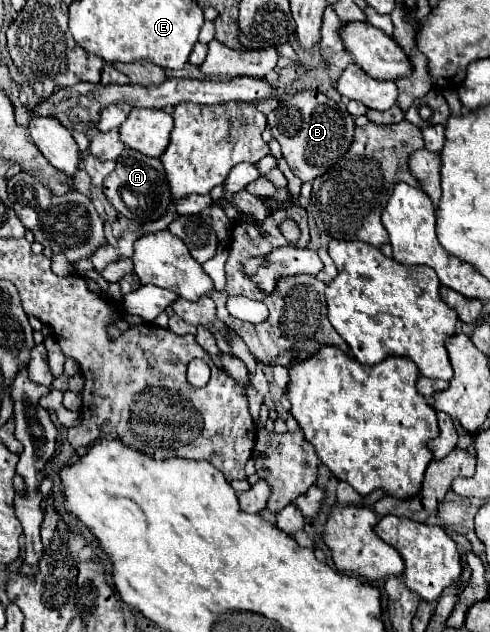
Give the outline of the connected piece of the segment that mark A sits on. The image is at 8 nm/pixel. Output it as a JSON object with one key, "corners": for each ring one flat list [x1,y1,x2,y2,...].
{"corners":[[128,147,118,157,116,169,106,177,104,195,122,217,128,217,138,223,148,223,164,217,164,213,172,203,172,193,170,193,170,185,168,185,162,161,156,157,142,155]]}

